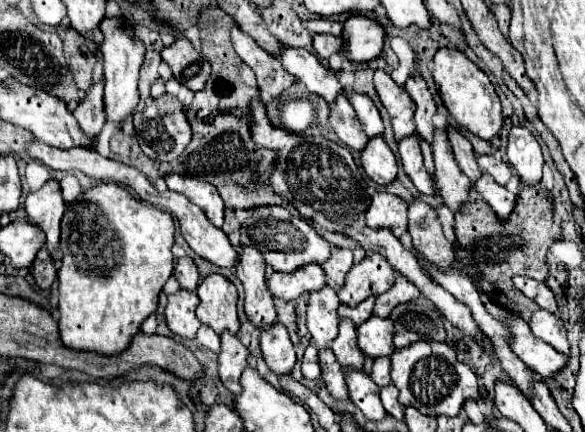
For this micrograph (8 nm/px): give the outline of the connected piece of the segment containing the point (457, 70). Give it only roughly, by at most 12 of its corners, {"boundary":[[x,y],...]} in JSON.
{"boundary":[[459,49],[435,53],[449,115],[491,141],[503,127],[489,77]]}

